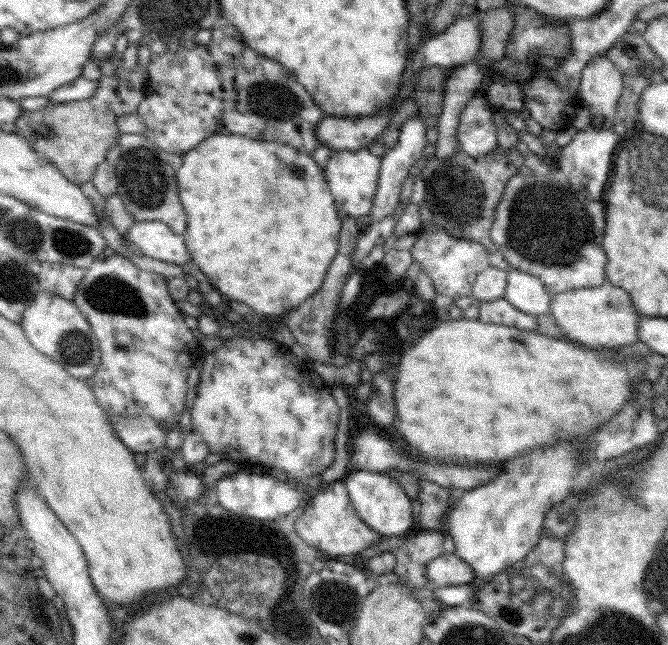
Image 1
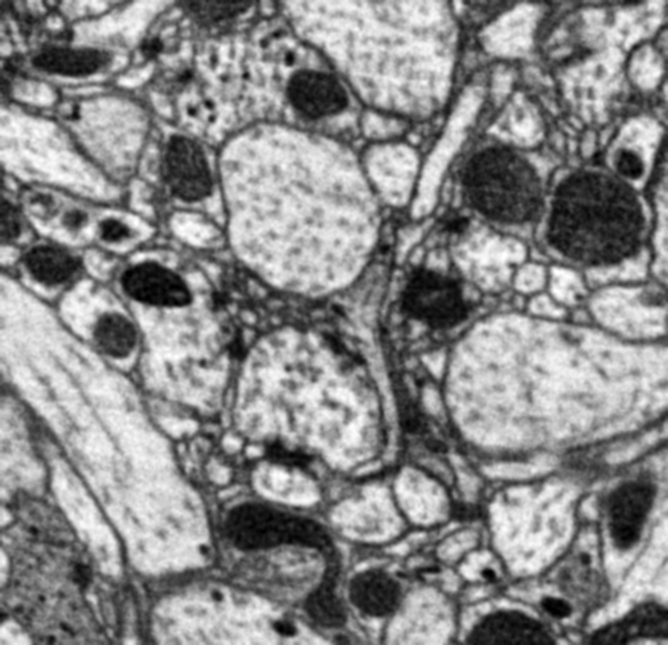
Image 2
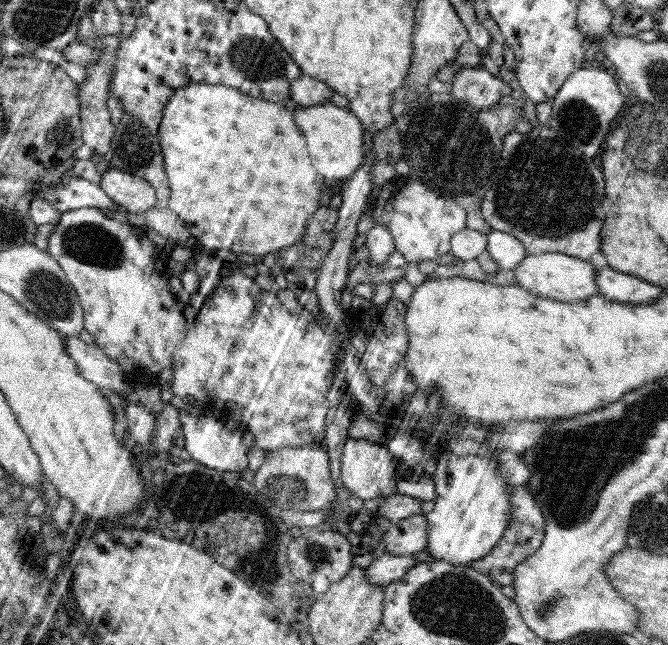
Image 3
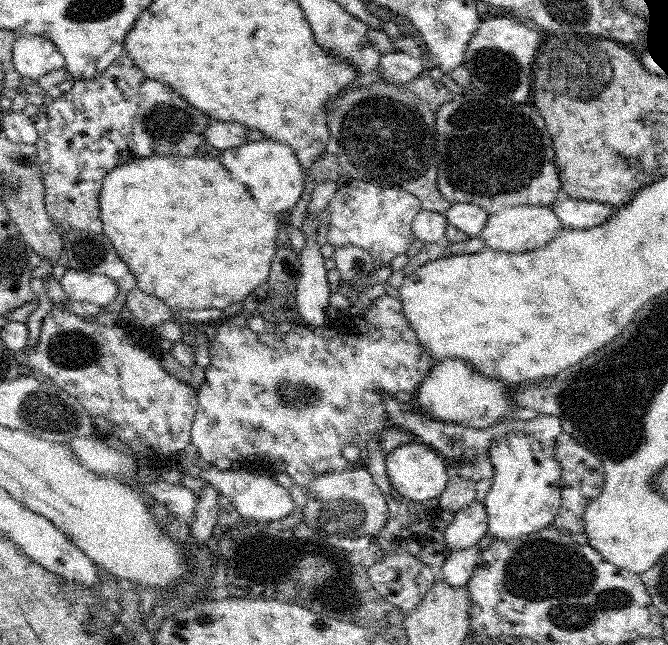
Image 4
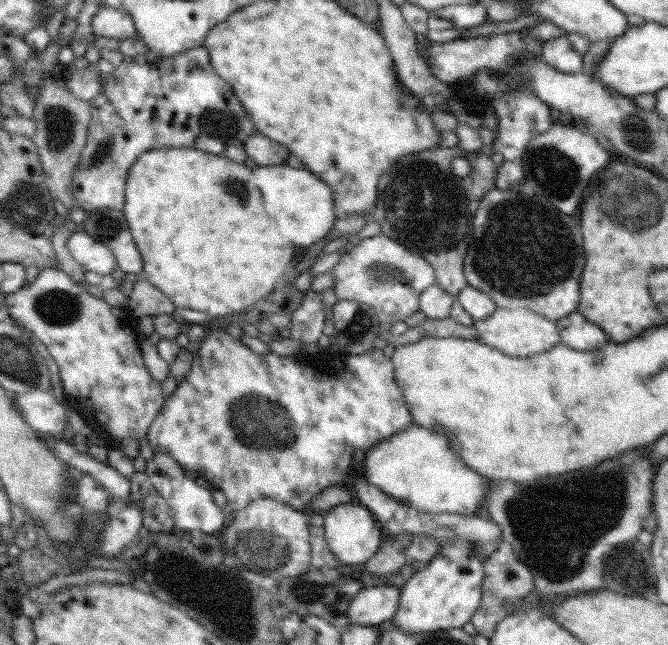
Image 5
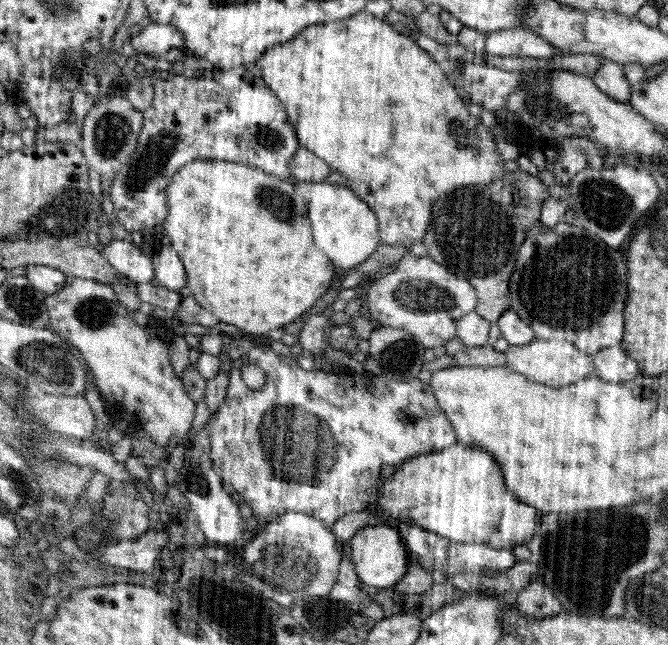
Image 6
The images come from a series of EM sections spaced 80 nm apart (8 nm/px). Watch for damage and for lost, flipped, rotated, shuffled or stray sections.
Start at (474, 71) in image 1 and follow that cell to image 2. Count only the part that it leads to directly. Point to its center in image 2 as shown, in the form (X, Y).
(504, 76)

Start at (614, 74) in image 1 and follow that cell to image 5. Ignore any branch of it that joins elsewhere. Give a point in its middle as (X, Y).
(559, 53)

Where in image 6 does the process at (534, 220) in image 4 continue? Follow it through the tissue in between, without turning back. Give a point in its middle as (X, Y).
(554, 364)

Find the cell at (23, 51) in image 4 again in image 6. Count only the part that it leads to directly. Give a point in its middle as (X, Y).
(157, 38)

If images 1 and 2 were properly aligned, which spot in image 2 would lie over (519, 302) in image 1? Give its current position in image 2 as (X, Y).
(562, 296)

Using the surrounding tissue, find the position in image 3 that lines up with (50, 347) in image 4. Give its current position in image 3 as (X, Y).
(64, 231)

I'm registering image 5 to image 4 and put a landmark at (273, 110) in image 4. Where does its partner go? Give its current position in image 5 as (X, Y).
(328, 144)

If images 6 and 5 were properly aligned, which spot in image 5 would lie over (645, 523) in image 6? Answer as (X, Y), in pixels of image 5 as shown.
(612, 487)

